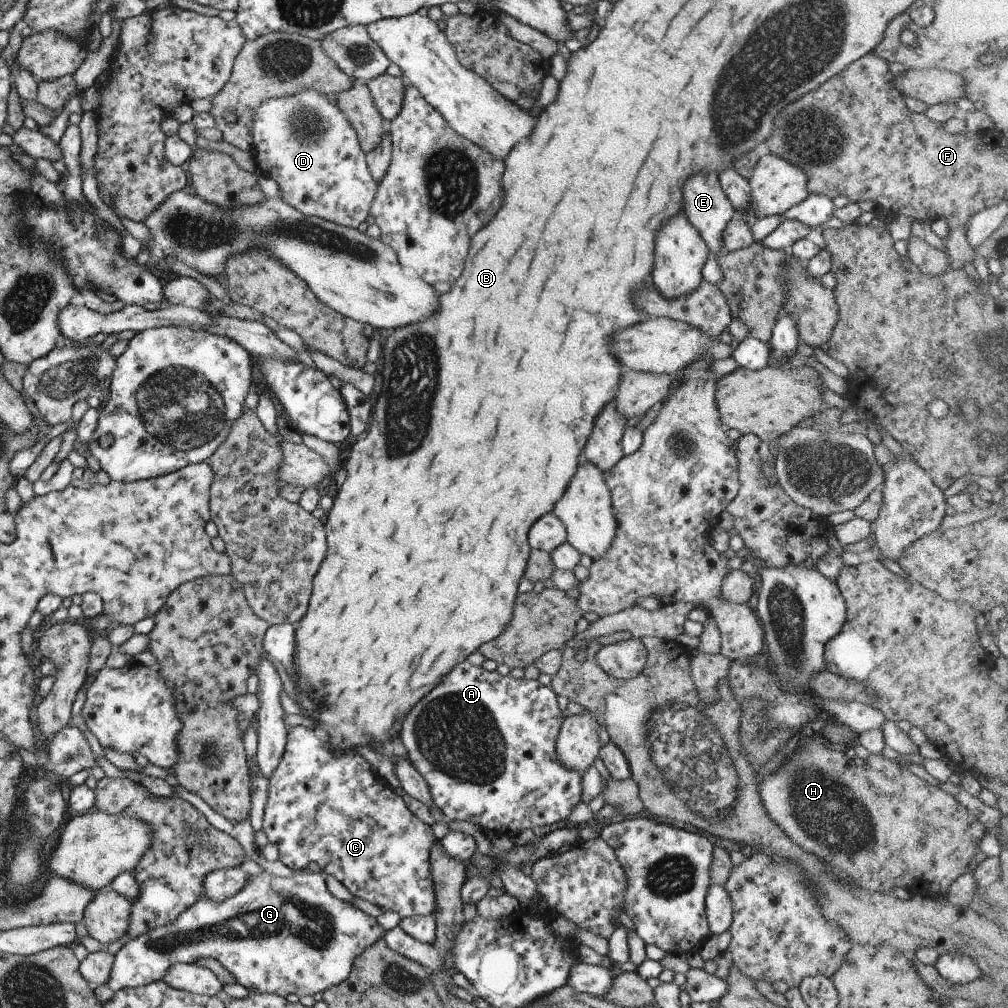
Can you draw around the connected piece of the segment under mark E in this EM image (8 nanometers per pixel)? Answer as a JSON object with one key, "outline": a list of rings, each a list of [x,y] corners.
{"outline":[[[703,170],[701,174],[695,174],[695,176],[687,178],[687,182],[683,186],[683,208],[681,211],[689,220],[689,224],[697,230],[701,240],[705,242],[710,255],[716,257],[720,254],[723,230],[725,230],[729,220],[735,216],[736,210],[731,206],[731,203],[721,190],[718,175],[715,172]]]}

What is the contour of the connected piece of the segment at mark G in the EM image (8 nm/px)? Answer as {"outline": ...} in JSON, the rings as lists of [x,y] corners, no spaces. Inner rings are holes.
{"outline":[[[263,871],[257,876],[249,875],[237,894],[221,902],[213,902],[205,896],[199,898],[181,912],[177,920],[129,940],[114,954],[108,980],[114,988],[137,988],[163,978],[171,964],[189,964],[197,958],[209,957],[217,960],[249,993],[275,993],[283,998],[288,994],[298,998],[313,996],[344,981],[353,959],[383,934],[376,918],[332,896],[320,874],[294,871],[291,877],[285,878]]]}

